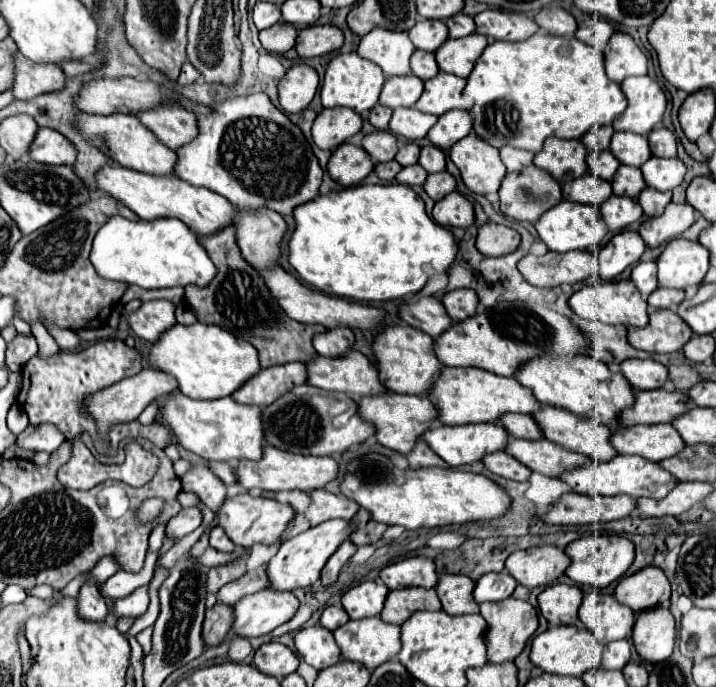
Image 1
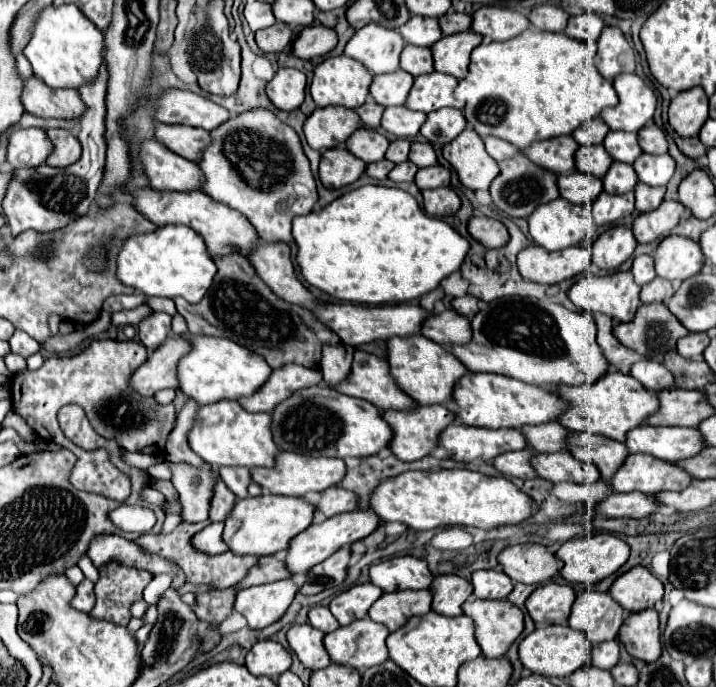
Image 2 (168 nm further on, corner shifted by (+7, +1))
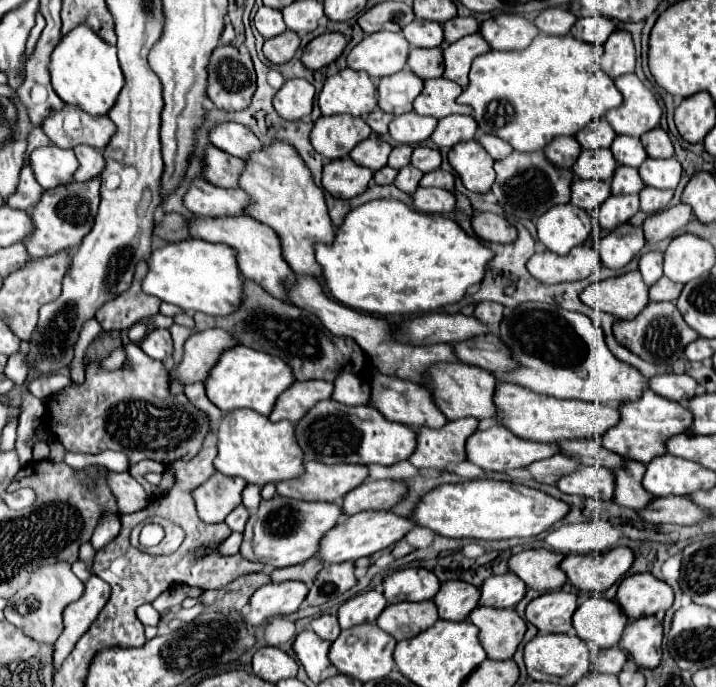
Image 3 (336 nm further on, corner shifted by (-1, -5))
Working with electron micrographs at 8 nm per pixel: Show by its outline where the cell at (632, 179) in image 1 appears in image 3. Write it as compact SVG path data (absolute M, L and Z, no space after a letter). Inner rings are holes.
M619 165L615 169L613 181L611 181L611 193L613 195L631 195L631 193L639 193L645 187L643 179L639 177L637 169L631 167L623 167Z

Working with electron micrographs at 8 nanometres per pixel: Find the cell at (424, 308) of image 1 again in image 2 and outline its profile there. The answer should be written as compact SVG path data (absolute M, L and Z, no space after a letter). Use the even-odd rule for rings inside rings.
M447 309L427 319L421 327L421 335L439 345L467 345L471 341L471 321Z

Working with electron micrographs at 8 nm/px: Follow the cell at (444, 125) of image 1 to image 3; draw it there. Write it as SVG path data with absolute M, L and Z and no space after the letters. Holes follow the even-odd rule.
M451 115L443 117L437 123L437 129L431 135L431 141L443 149L443 147L453 147L461 141L469 141L475 137L477 123L471 115Z

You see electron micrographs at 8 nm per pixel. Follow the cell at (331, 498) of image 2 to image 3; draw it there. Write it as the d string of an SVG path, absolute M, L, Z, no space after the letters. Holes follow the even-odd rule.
M395 479L363 483L345 495L343 513L355 515L361 511L389 511L403 495L405 485Z

